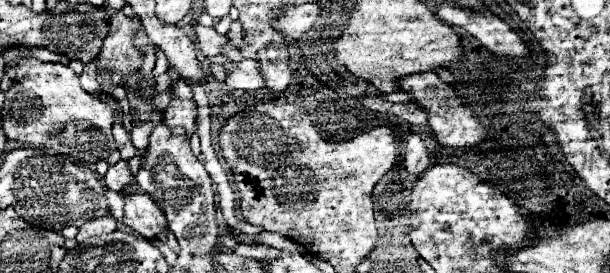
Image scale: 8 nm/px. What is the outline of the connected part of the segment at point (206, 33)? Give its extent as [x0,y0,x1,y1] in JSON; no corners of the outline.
[196,26,230,58]

